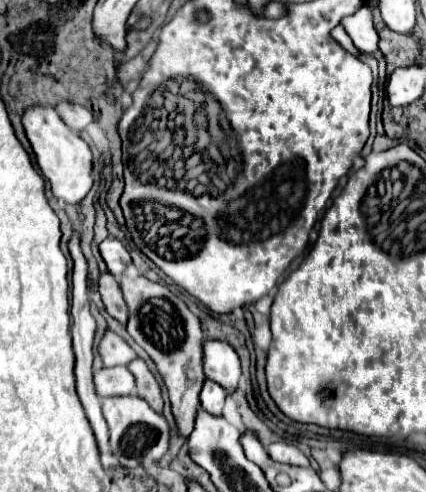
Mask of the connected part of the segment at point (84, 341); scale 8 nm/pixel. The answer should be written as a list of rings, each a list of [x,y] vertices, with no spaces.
[[[74,230],[70,242],[68,242],[68,250],[70,250],[70,256],[74,260],[74,272],[72,272],[72,344],[74,344],[74,354],[76,354],[76,368],[74,368],[74,374],[76,374],[76,392],[80,396],[80,402],[86,410],[86,416],[94,428],[94,434],[96,434],[96,440],[98,440],[98,448],[100,452],[108,452],[110,446],[108,446],[108,426],[106,426],[106,420],[102,416],[102,404],[100,404],[100,398],[96,396],[94,392],[94,384],[92,384],[92,360],[94,360],[94,354],[92,354],[92,340],[94,340],[94,328],[96,328],[96,322],[94,318],[90,316],[90,304],[88,304],[88,262],[82,254],[82,248],[80,248],[80,234]]]

